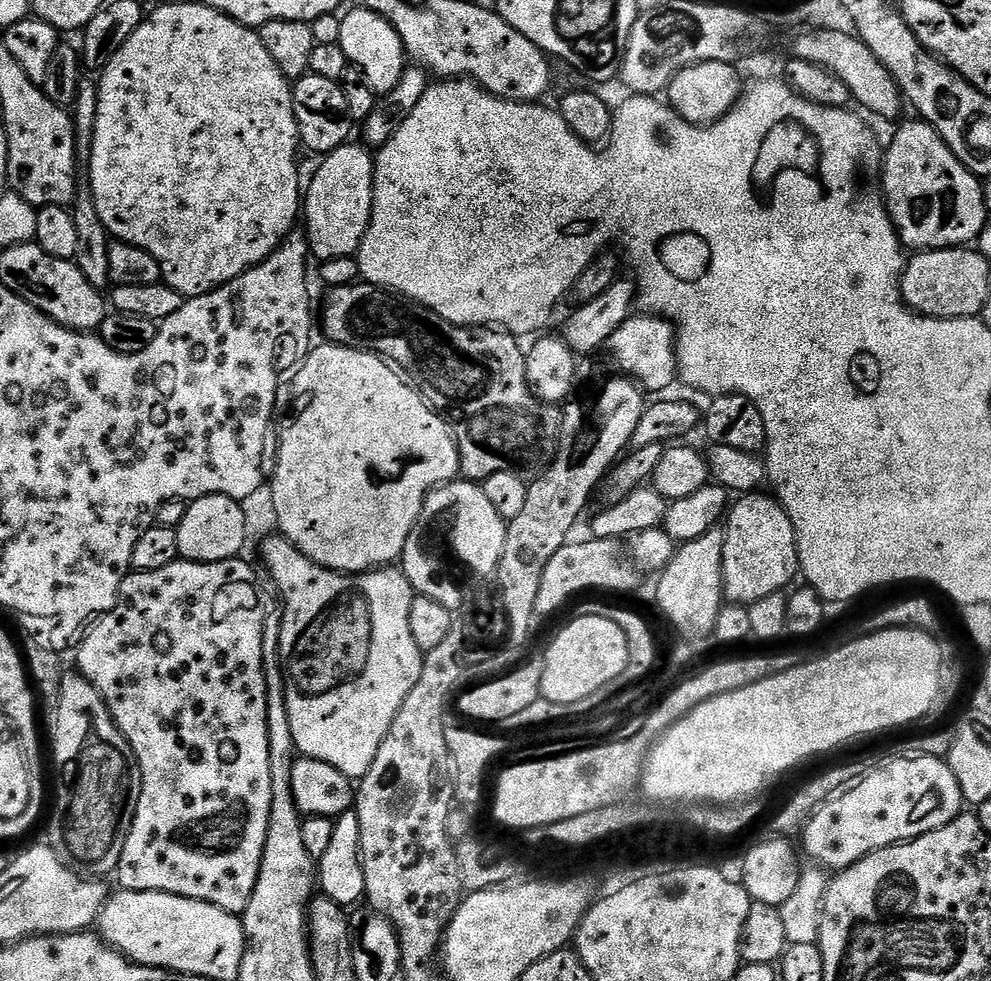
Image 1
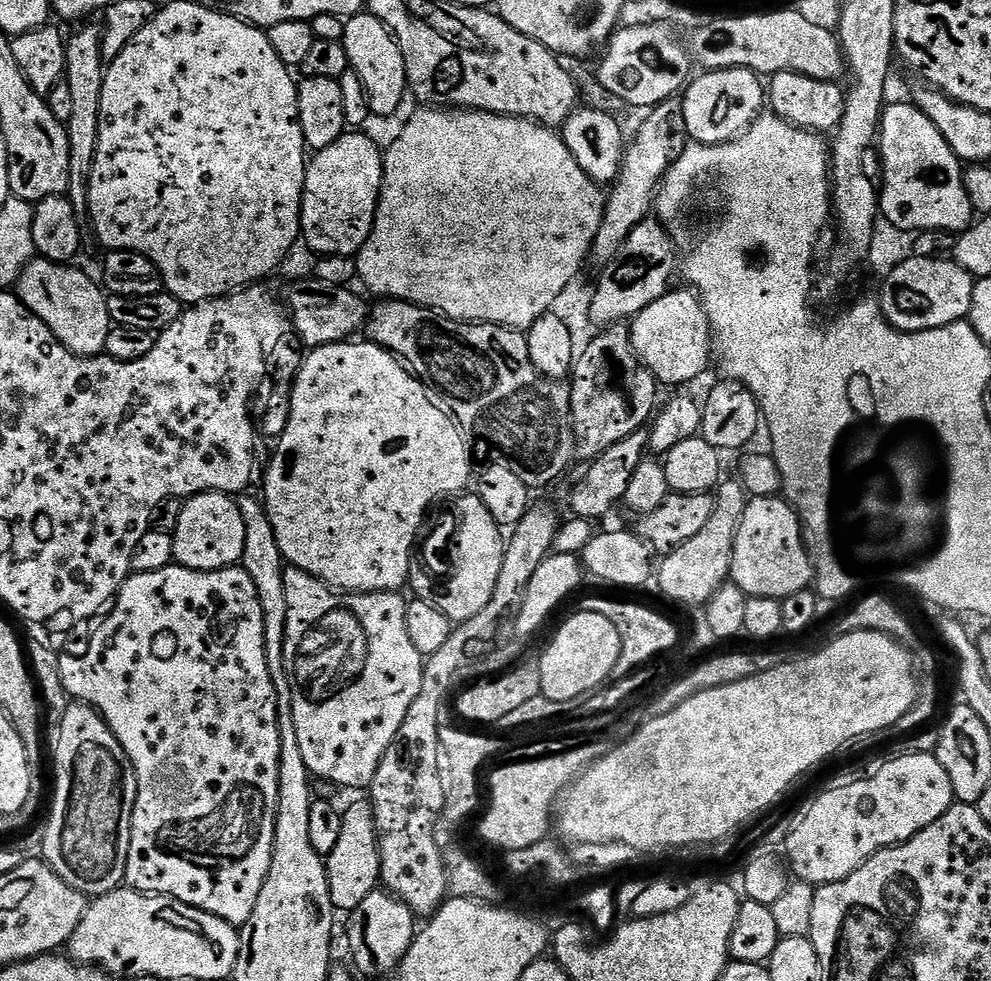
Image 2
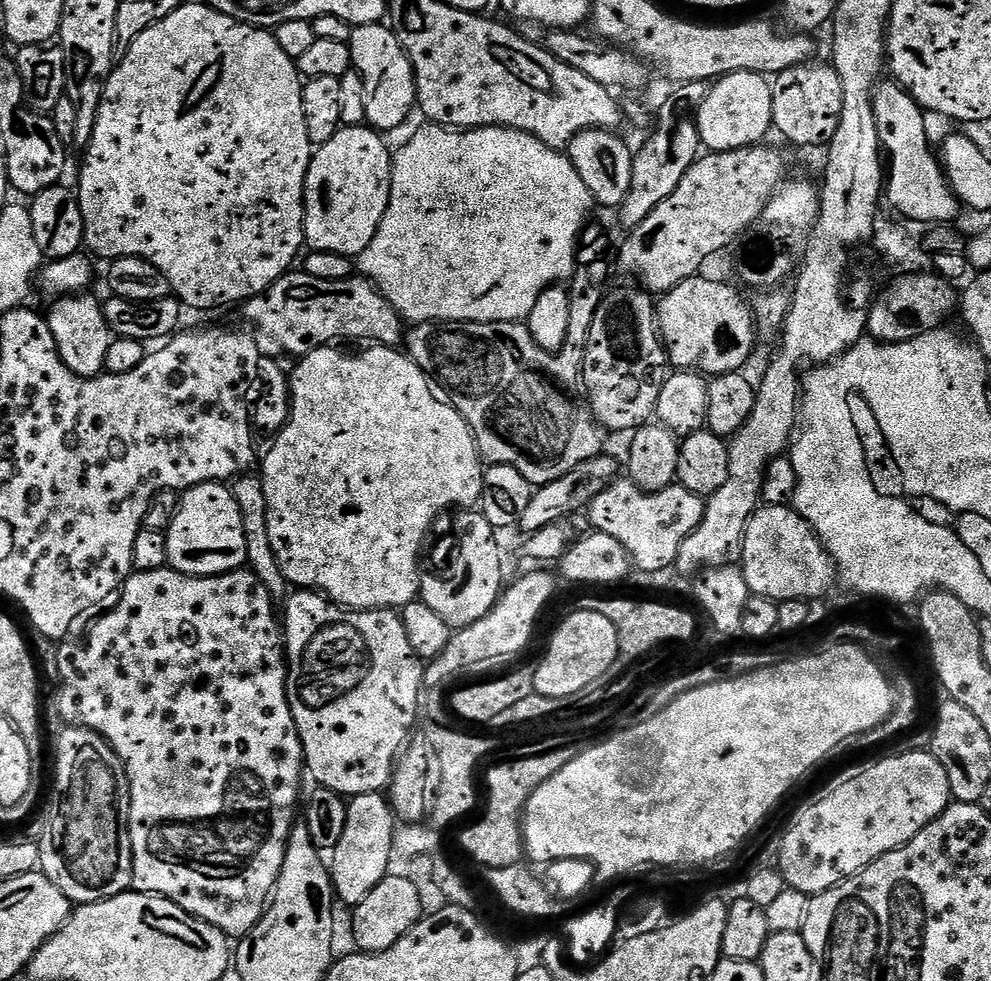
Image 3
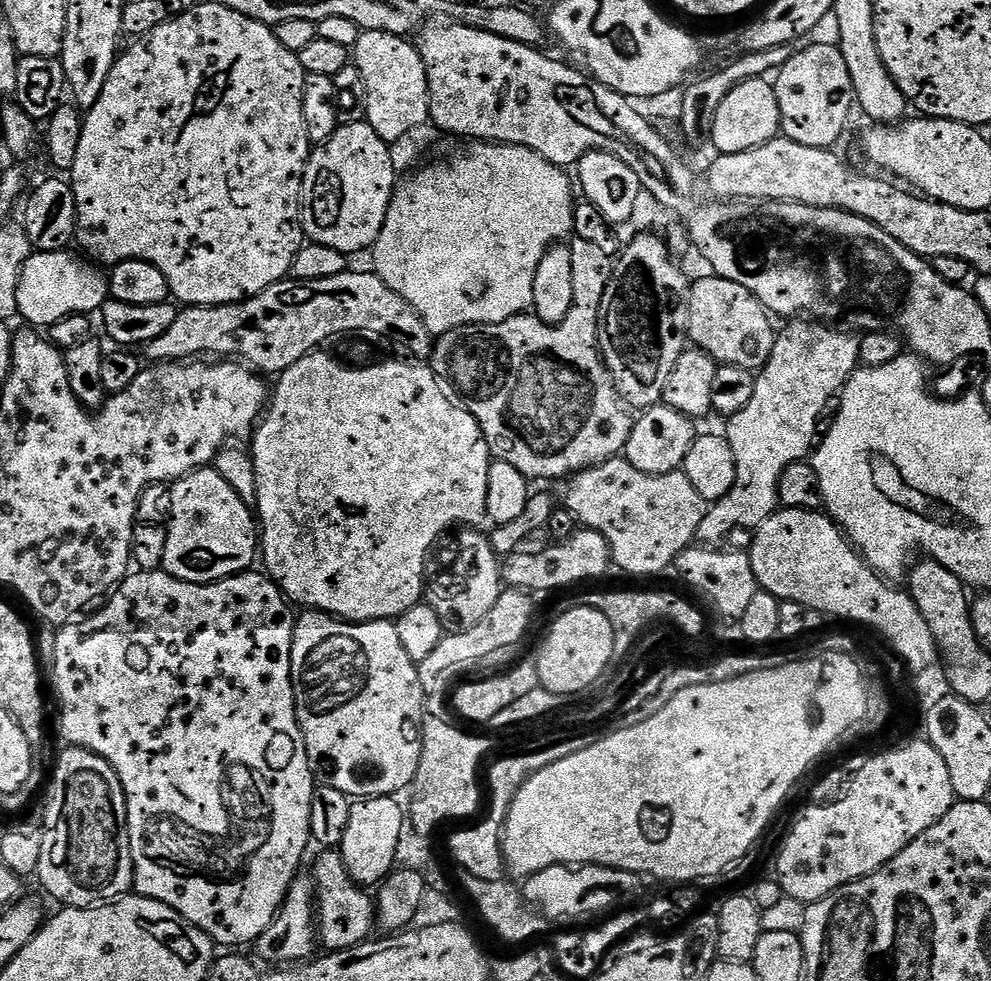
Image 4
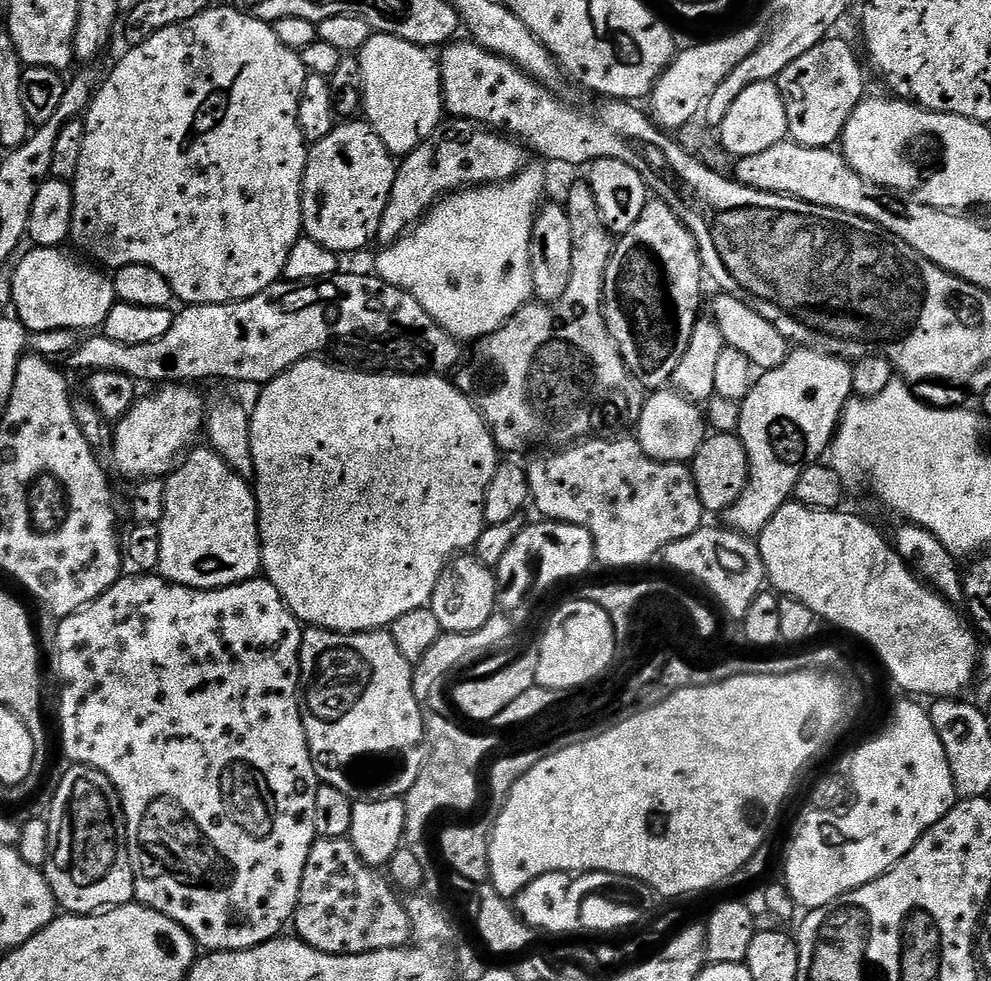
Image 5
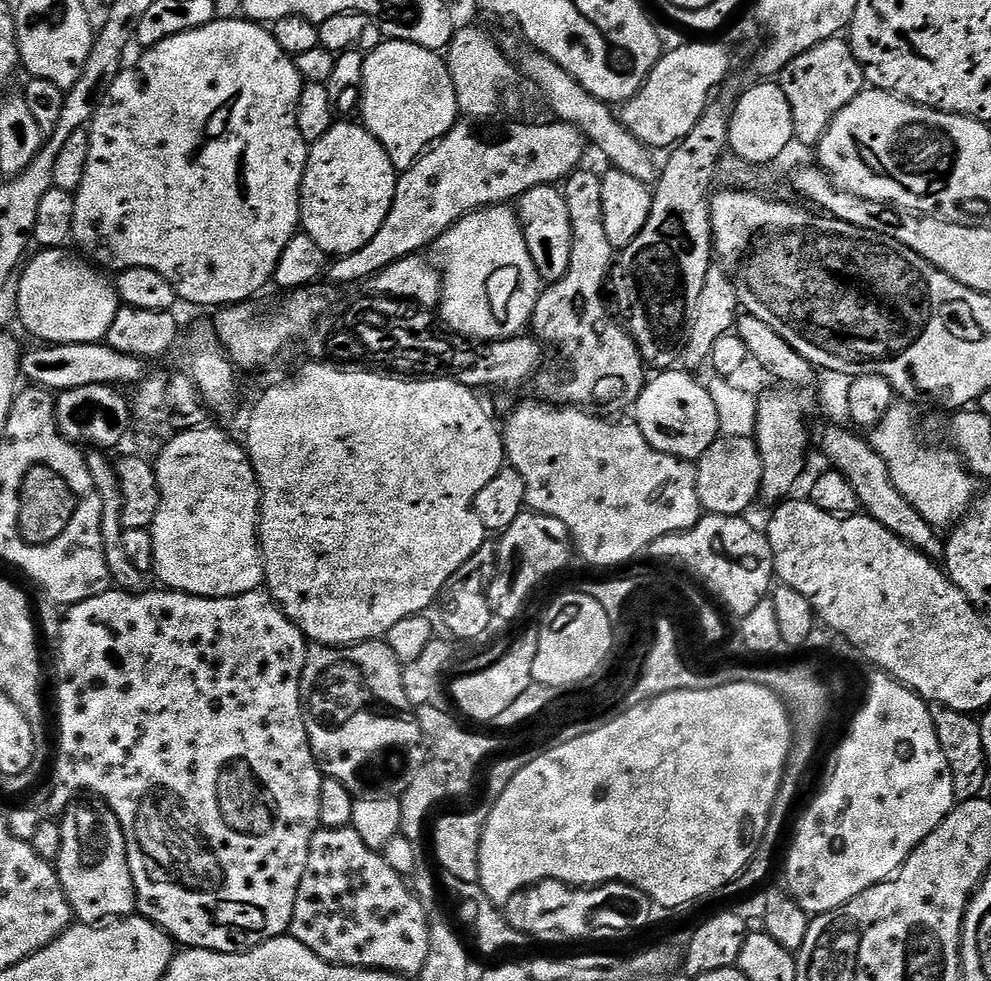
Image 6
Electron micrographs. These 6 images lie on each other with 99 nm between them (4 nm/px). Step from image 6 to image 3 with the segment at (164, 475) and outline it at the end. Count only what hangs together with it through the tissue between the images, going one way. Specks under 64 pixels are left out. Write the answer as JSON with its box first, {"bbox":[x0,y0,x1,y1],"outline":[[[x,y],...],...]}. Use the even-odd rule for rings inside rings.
{"bbox":[167,483,248,576],"outline":[[[223,483],[195,484],[180,497],[178,514],[167,530],[168,564],[187,576],[221,576],[227,572],[243,569],[248,563],[246,554],[246,530],[242,526],[242,510],[234,502],[231,487]]]}

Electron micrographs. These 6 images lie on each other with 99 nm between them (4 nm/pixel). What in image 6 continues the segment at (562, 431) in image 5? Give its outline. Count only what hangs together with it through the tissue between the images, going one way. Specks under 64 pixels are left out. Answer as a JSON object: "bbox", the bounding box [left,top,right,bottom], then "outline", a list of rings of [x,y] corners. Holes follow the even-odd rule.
{"bbox":[530,171,646,414],"outline":[[[584,171],[573,172],[562,184],[566,210],[570,210],[572,265],[566,275],[560,280],[551,281],[541,291],[530,321],[530,332],[545,345],[572,348],[572,372],[568,368],[545,367],[539,373],[540,392],[544,395],[541,397],[547,403],[616,414],[612,412],[631,409],[640,397],[640,391],[646,383],[646,365],[631,336],[613,319],[610,312],[608,317],[604,300],[600,297],[600,291],[603,288],[605,291],[614,264],[614,249],[610,238],[606,238],[601,173]]]}

